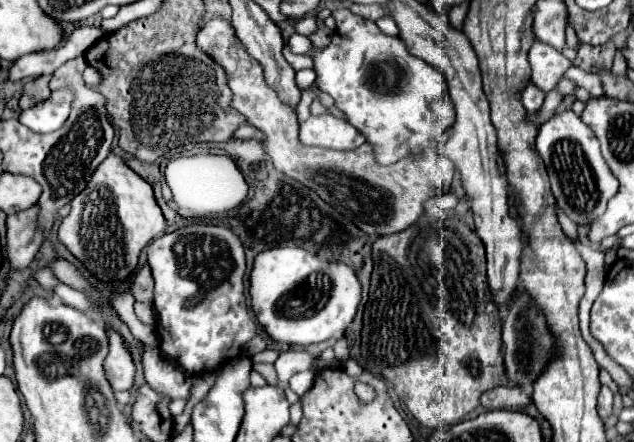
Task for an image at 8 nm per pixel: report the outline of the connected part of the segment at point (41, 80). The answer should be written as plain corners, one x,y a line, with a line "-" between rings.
39,76
39,78
31,80
31,82
27,82
27,84
23,86
23,96
21,96
21,100
19,100
19,106
21,106
21,108
31,108
31,106
35,106
37,102
47,100
49,94
51,94
51,90
49,90
49,80
51,80
51,76

